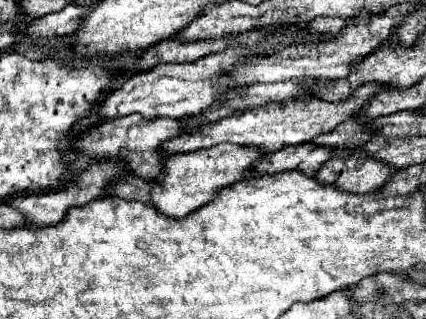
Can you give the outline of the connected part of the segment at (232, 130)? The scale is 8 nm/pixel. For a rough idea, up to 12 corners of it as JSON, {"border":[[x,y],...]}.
{"border":[[387,86],[349,100],[267,104],[165,142],[193,152],[221,142],[277,152],[333,132]]}

